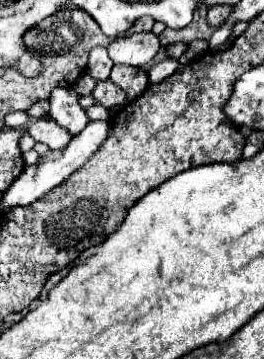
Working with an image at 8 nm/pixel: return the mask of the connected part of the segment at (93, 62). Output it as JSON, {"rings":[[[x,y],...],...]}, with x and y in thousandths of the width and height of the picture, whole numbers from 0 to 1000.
{"rings":[[[348,134],[333,162],[333,206],[356,223],[402,223],[417,212],[432,173],[417,173],[402,134]]]}

